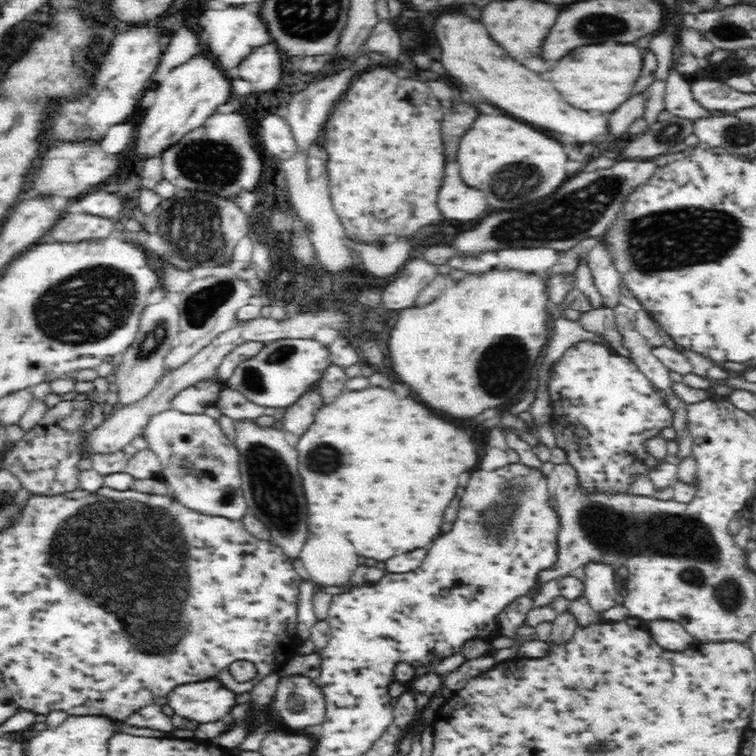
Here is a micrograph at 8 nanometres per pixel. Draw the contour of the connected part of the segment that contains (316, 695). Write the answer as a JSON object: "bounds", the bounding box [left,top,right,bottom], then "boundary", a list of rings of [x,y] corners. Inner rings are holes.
{"bounds":[274,676,326,733],"boundary":[[[306,676],[280,678],[274,712],[288,731],[302,733],[325,721],[326,703],[321,687]]]}

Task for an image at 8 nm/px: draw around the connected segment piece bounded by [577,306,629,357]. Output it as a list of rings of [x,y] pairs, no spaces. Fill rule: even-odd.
[[[602,306],[582,313],[577,321],[582,328],[602,338],[607,338],[607,340],[611,342],[611,348],[615,353],[627,357],[629,356],[629,352],[628,349],[622,345],[622,341],[620,341],[620,333],[618,333],[618,329],[616,329],[614,318],[615,309]]]

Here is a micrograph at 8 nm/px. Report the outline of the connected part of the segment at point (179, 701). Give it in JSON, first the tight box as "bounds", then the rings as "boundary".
{"bounds":[168,679,236,724],"boundary":[[[216,679],[180,685],[168,694],[168,706],[176,716],[208,724],[223,721],[235,706],[236,695]]]}

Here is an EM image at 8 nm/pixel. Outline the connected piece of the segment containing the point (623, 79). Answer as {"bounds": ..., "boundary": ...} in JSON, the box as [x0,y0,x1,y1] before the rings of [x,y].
{"bounds":[546,44,642,114],"boundary":[[[594,44],[572,50],[566,58],[558,60],[558,64],[546,76],[546,80],[550,80],[554,88],[562,94],[562,98],[574,108],[610,114],[632,96],[632,86],[640,76],[640,68],[642,50],[634,48],[632,44]]]}

